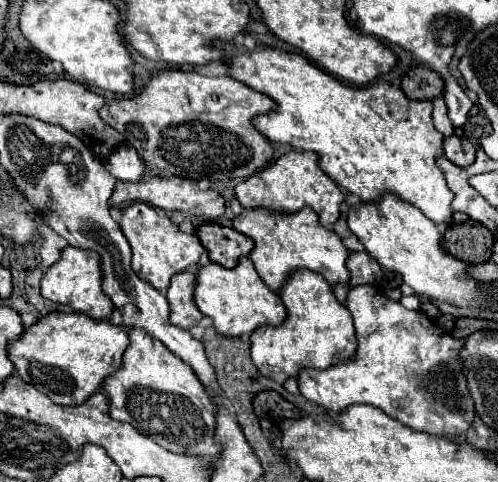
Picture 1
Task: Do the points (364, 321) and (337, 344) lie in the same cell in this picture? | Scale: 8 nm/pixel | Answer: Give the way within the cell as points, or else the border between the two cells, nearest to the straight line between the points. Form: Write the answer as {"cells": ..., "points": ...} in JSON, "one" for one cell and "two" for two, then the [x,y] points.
{"cells":"two","points":[[325,369],[356,357],[358,339],[356,338],[352,314],[350,314],[347,305]]}

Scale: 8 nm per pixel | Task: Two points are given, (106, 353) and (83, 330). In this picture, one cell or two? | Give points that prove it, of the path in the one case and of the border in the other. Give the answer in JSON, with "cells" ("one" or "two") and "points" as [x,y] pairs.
{"cells":"one","points":[[111,343]]}

